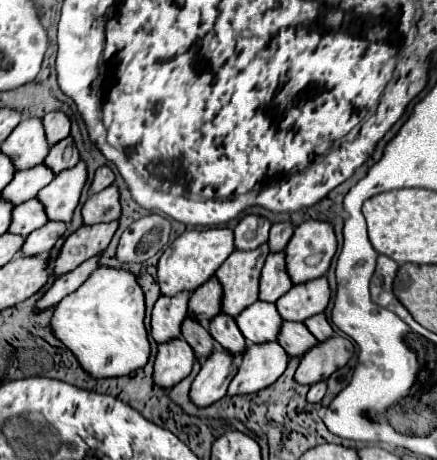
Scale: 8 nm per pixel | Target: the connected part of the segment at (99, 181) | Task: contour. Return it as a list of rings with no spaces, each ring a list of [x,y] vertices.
[[[107,166],[97,168],[97,172],[95,172],[95,176],[93,176],[93,182],[91,182],[91,186],[89,186],[91,194],[97,194],[97,192],[101,192],[103,188],[111,186],[113,180],[115,180],[115,174],[111,172],[111,168],[107,168]]]

